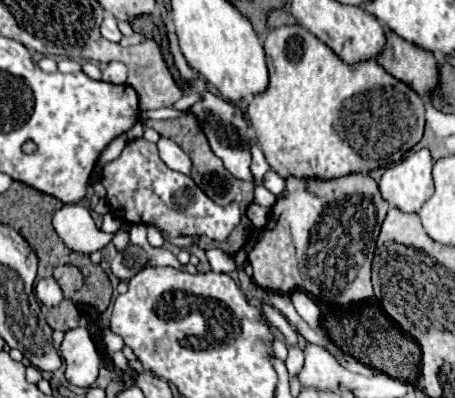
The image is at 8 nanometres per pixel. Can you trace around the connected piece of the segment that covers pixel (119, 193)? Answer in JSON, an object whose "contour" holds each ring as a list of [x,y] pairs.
{"contour":[[[144,138],[126,144],[120,158],[104,166],[100,182],[108,192],[106,198],[114,216],[130,224],[154,224],[172,238],[186,234],[206,234],[216,242],[224,242],[240,224],[240,210],[236,202],[224,208],[214,204],[190,176],[170,170],[160,160],[156,144]]]}

